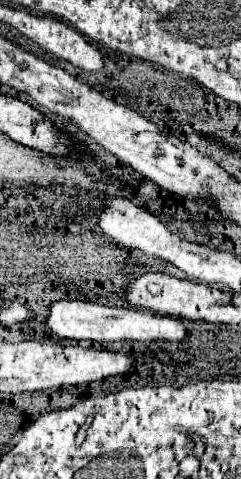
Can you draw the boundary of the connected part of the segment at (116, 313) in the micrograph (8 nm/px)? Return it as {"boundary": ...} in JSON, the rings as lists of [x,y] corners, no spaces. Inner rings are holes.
{"boundary":[[[57,301],[49,307],[47,327],[63,339],[87,339],[101,343],[117,343],[117,341],[169,341],[179,343],[187,339],[187,329],[183,327],[179,317],[173,315],[157,315],[141,309],[125,309],[125,307],[105,307],[83,301]]]}

